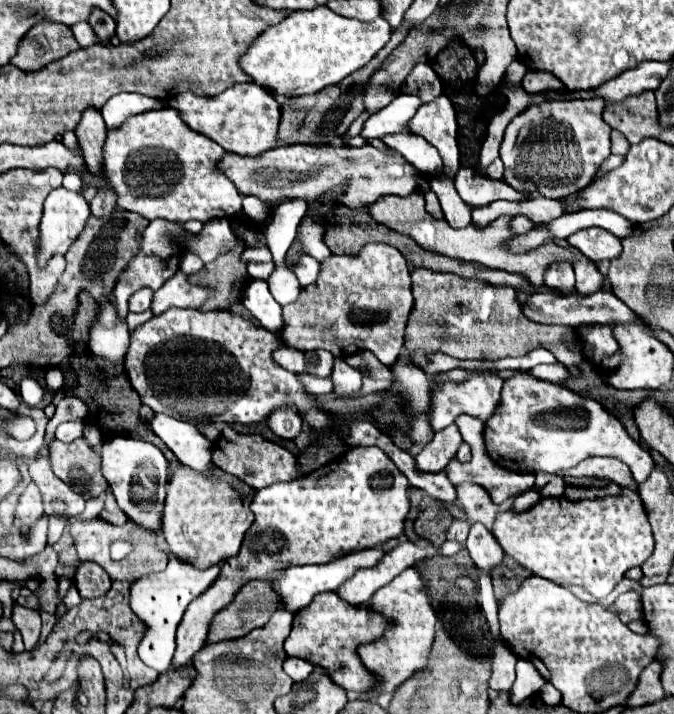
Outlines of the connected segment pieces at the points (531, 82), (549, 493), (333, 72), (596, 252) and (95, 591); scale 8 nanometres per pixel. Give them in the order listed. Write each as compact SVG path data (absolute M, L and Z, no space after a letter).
M528 70L528 74L522 80L522 88L528 94L536 94L544 90L564 90L564 86L560 86L560 82L556 82L552 74L536 72L536 70Z
M550 482L548 486L540 488L540 496L542 496L542 498L558 498L558 496L562 496L562 494L564 494L564 484L560 486L558 482Z
M328 6L296 10L280 24L262 32L252 42L240 64L258 86L272 94L296 98L302 94L320 92L330 84L338 84L342 78L368 64L390 40L390 34L392 26L382 16L372 22L358 22L338 16Z
M586 228L569 236L569 244L584 252L590 260L612 260L620 256L620 240L602 228Z
M82 562L74 574L74 584L82 598L100 598L110 590L112 580L96 562Z

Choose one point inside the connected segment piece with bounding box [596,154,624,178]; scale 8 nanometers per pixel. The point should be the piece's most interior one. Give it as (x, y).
(611, 162)

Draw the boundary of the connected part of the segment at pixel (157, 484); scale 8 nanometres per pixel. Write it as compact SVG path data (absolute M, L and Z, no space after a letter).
M108 438L100 450L102 456L102 474L110 484L110 490L120 506L120 510L132 520L134 524L148 528L160 536L162 524L162 504L166 496L166 482L168 482L168 460L164 454L144 440L134 438Z

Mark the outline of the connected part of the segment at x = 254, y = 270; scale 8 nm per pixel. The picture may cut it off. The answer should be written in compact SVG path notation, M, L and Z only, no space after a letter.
M248 262L248 274L254 278L262 278L266 280L274 270L274 264L260 264L260 262Z

